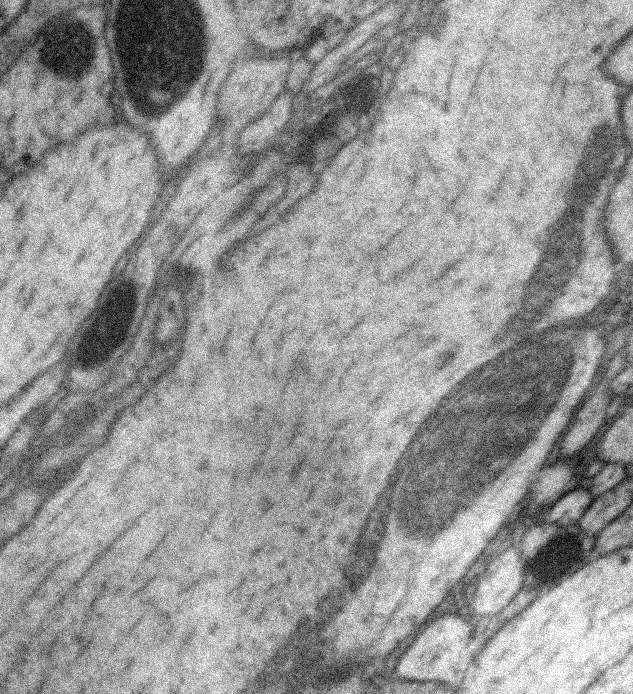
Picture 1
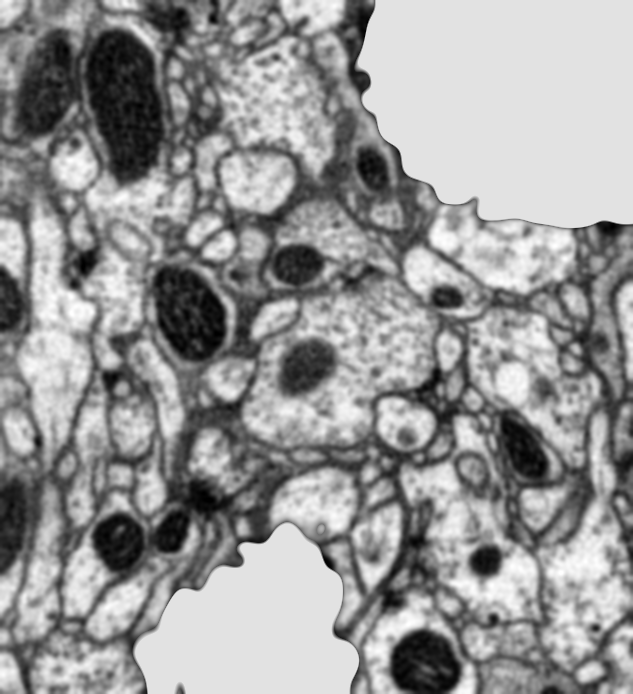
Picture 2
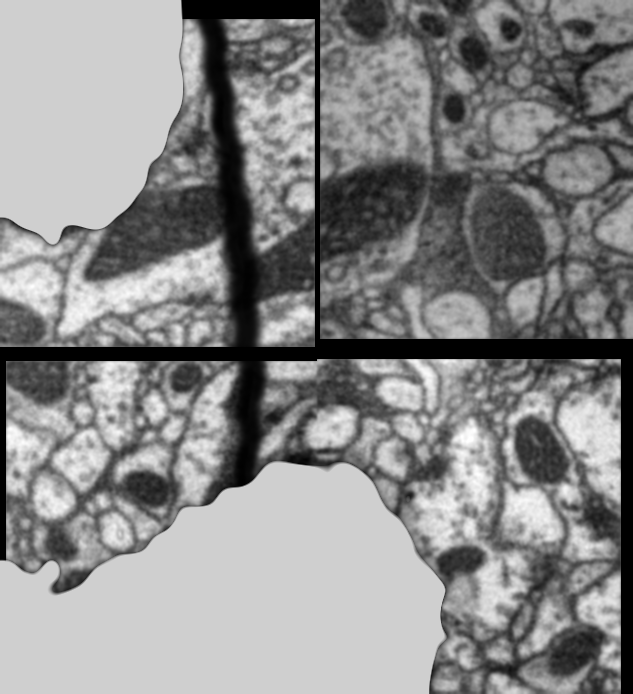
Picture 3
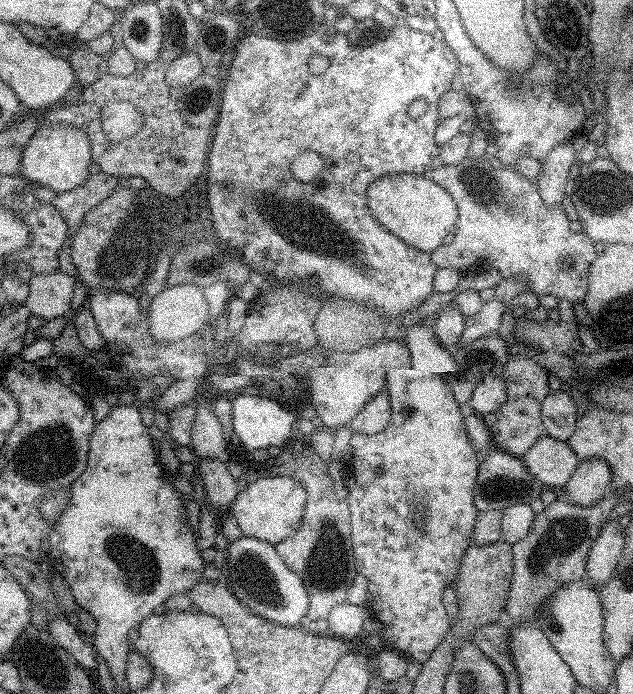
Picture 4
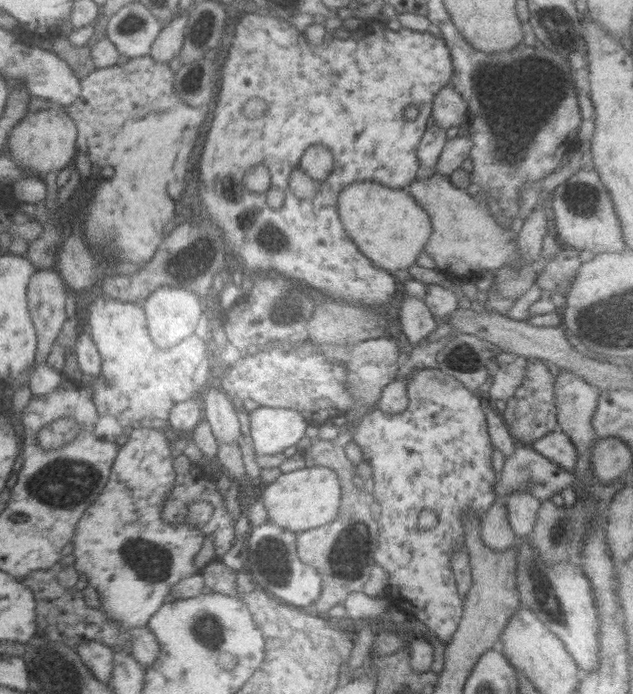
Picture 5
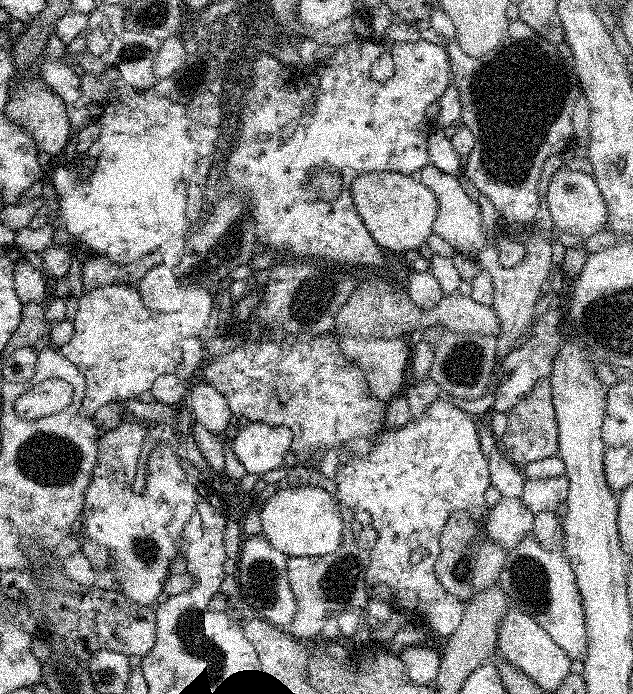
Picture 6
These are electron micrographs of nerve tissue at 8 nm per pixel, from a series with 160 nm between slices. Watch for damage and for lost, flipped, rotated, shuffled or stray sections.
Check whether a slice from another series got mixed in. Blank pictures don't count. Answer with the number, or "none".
1

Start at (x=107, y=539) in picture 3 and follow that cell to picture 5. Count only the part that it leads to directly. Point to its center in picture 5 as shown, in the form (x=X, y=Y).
(x=520, y=510)

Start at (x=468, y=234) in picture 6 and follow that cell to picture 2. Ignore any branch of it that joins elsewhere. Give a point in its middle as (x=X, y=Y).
(x=217, y=145)

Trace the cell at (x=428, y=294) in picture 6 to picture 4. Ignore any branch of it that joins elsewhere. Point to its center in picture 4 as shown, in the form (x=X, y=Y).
(x=448, y=329)

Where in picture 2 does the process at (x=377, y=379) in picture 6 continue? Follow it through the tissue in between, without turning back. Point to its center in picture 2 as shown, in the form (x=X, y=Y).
(x=275, y=316)

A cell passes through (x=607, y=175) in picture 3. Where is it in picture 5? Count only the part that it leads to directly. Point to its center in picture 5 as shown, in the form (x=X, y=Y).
(x=44, y=142)

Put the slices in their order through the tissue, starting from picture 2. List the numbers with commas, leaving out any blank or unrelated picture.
2, 6, 5, 4, 3

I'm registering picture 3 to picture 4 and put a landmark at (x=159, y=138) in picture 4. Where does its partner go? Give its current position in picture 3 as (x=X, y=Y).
(x=481, y=138)

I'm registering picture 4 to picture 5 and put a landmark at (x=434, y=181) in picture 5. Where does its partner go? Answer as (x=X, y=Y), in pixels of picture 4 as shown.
(x=453, y=162)

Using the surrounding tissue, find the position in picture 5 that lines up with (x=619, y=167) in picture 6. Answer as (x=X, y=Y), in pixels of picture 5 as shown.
(x=619, y=165)

